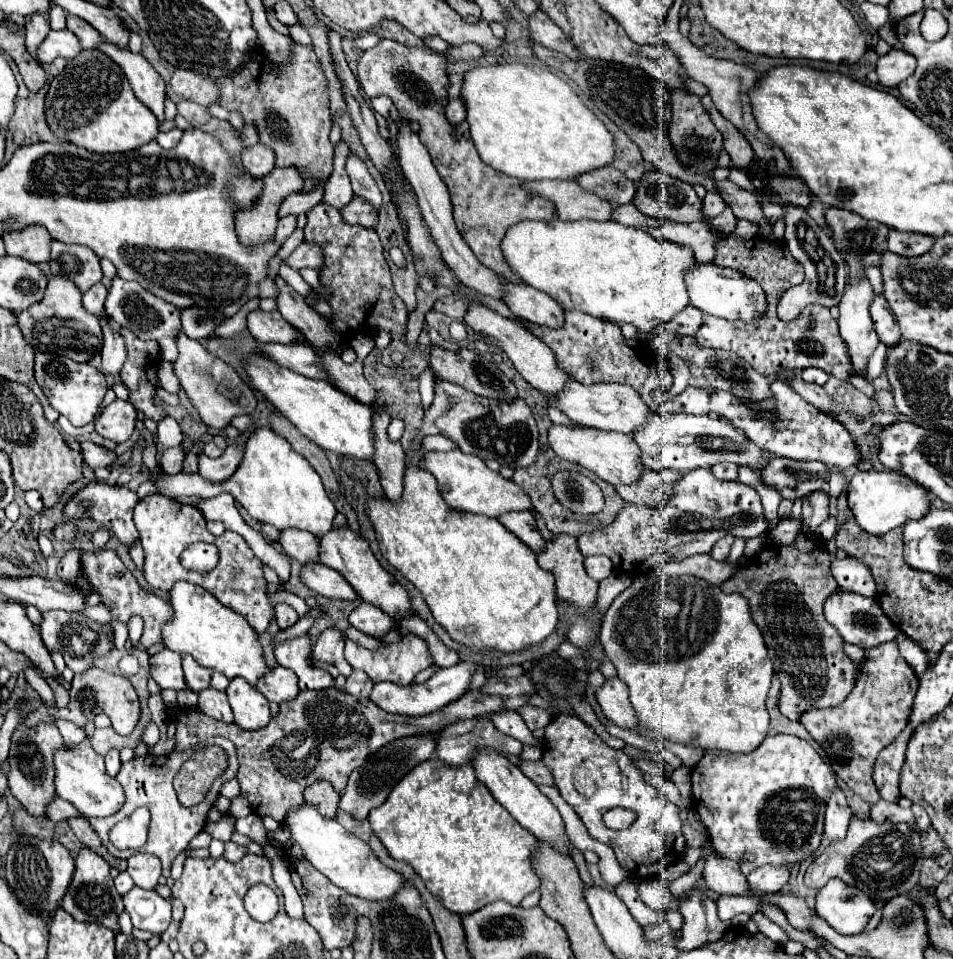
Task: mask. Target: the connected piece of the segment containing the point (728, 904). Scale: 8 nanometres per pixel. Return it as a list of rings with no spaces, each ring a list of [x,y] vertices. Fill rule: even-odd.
[[[721,895],[717,899],[717,909],[721,921],[731,921],[739,913],[755,913],[759,909],[759,899],[755,897],[733,897],[733,895]]]

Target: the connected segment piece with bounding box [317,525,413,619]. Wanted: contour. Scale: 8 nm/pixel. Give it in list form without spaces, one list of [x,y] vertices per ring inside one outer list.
[[[343,525],[343,527],[333,527],[323,537],[317,537],[317,541],[319,541],[319,561],[323,565],[339,571],[345,577],[345,581],[357,591],[357,595],[361,599],[365,599],[367,603],[383,609],[393,619],[399,619],[401,615],[413,613],[405,587],[395,583],[395,579],[379,565],[379,561],[375,559],[369,543],[361,535],[357,535],[353,529]]]

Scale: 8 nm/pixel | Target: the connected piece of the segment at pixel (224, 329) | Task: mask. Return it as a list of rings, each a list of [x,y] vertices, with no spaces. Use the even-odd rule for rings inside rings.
[[[241,309],[237,315],[233,315],[229,321],[225,321],[221,327],[215,329],[215,335],[241,335],[247,331],[247,321],[245,321],[245,315],[247,315],[247,309]]]

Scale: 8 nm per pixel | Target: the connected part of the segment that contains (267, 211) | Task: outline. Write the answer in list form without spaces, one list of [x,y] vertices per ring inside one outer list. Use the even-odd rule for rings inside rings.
[[[275,167],[265,179],[263,179],[263,191],[249,207],[237,207],[235,209],[235,229],[241,239],[241,245],[245,247],[257,247],[259,243],[269,243],[275,237],[277,225],[279,225],[279,207],[287,195],[293,191],[299,191],[303,187],[303,179],[295,169],[279,169]]]

